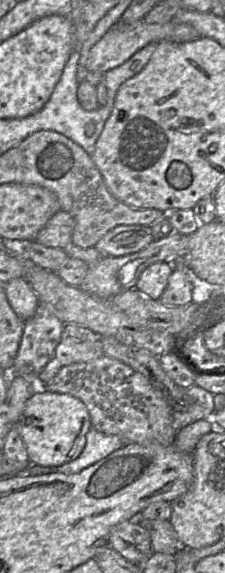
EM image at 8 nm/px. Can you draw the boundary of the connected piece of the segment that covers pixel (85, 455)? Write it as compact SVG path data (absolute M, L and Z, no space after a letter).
M91 427L86 434L84 449L76 459L60 466L39 466L31 464L24 473L33 476L49 473L79 473L124 445L124 440L119 436L107 435Z

